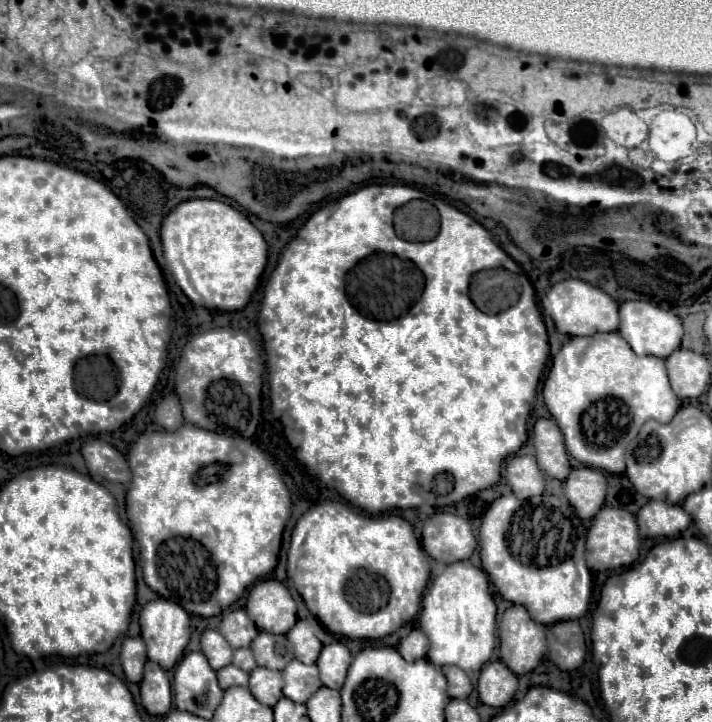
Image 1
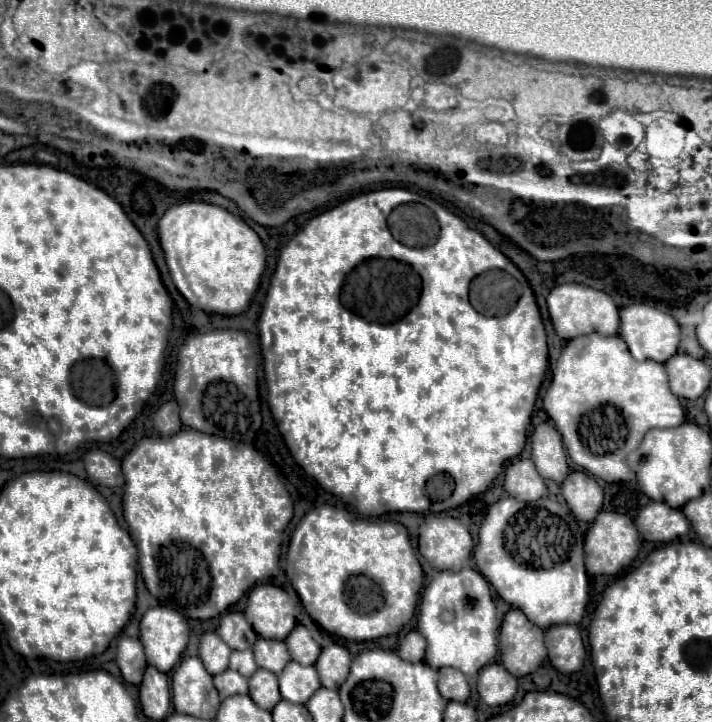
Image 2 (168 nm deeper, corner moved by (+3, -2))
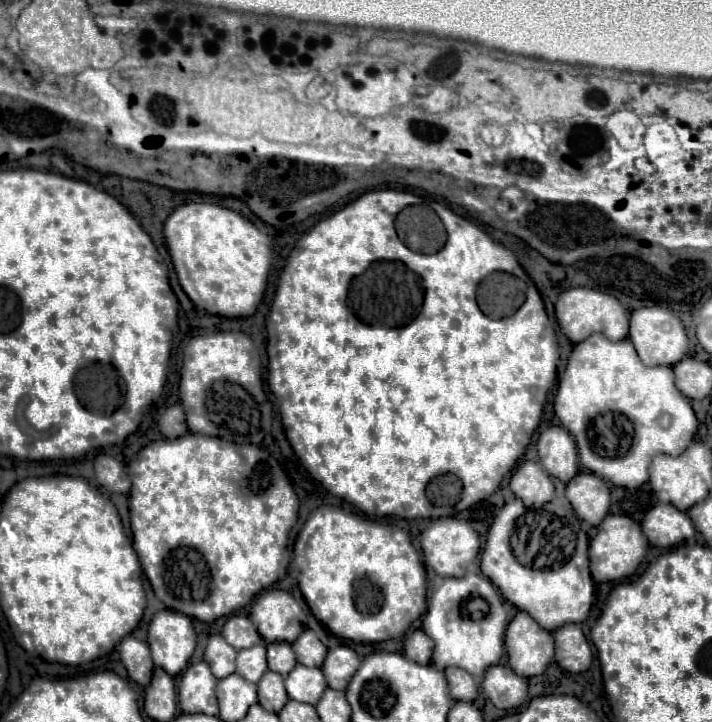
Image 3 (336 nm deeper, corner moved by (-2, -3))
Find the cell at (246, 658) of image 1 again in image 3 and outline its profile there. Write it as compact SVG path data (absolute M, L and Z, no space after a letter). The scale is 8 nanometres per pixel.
M254 645L250 649L238 651L236 657L236 673L246 677L250 683L258 683L262 673L266 673L266 647L264 645Z

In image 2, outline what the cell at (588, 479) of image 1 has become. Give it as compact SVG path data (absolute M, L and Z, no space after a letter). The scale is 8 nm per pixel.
M571 472L561 484L561 494L575 518L591 522L603 506L603 488L585 472Z

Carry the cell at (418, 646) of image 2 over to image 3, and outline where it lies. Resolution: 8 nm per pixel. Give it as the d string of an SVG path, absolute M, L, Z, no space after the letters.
M414 631L406 637L404 641L404 655L410 659L410 661L416 661L416 663L430 663L430 657L432 657L432 649L434 649L434 641L422 631Z

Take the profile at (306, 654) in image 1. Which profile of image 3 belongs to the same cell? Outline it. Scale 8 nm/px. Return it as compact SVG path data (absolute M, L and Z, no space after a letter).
M304 629L302 635L292 643L292 649L296 653L298 663L306 667L320 667L326 657L326 647L312 629Z

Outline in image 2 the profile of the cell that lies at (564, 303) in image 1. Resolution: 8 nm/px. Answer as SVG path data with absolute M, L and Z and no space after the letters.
M561 284L561 286L555 286L547 296L547 306L549 306L555 332L565 340L591 334L591 332L597 332L601 336L615 336L619 330L619 308L611 300L611 296L601 290L595 290L583 284Z

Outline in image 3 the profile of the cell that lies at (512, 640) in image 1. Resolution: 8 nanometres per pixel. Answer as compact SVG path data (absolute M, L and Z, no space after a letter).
M520 611L506 629L506 653L510 667L524 679L542 675L554 657L554 637L528 613Z

